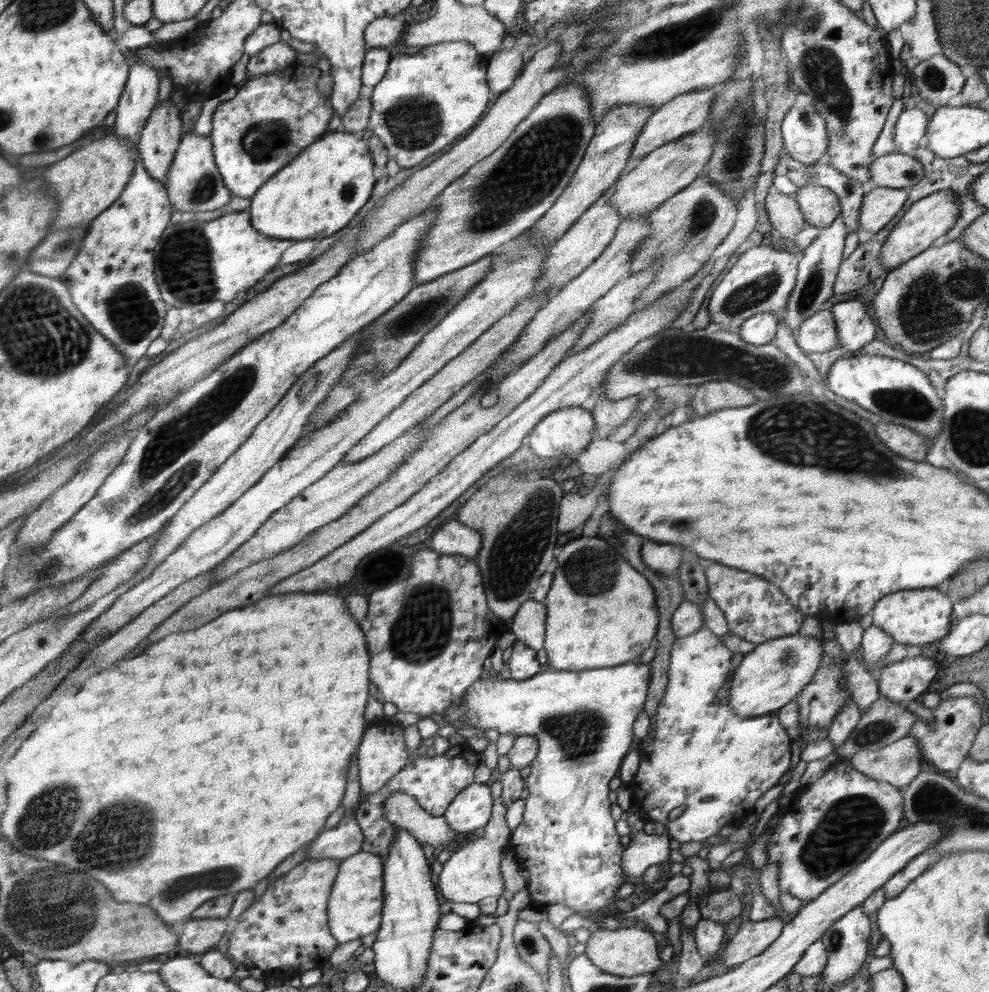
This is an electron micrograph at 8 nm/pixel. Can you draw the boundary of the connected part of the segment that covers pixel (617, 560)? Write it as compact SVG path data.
M576 533L565 538L557 560L558 568L553 572L554 580L544 600L547 617L543 649L550 668L582 671L618 666L638 658L650 646L658 630L658 606L650 582L600 537L584 537Z

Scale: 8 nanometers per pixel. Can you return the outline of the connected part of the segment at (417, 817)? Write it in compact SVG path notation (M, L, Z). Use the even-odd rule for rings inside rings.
M394 790L383 804L384 818L414 835L420 842L444 848L456 840L458 833L451 829L443 816L432 816L419 806L414 796Z

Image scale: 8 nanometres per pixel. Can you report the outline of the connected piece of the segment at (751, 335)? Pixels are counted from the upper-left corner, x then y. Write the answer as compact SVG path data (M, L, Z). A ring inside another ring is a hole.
M766 311L747 319L737 330L742 339L755 345L773 342L777 334L779 316L772 311Z

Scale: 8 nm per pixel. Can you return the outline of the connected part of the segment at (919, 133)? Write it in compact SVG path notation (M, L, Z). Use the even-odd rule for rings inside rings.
M916 107L905 108L894 127L895 150L904 154L914 153L920 139L925 137L928 125L929 120L924 111Z

